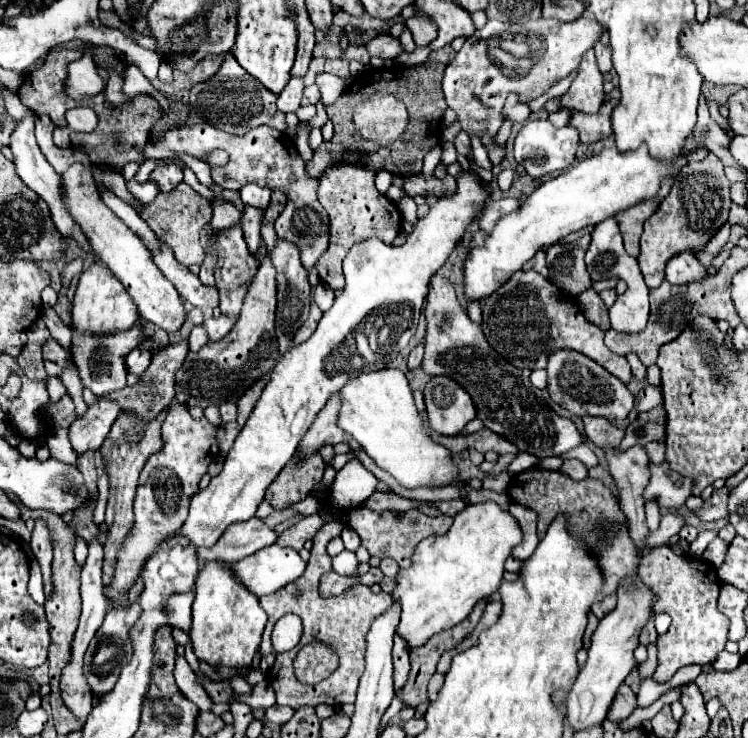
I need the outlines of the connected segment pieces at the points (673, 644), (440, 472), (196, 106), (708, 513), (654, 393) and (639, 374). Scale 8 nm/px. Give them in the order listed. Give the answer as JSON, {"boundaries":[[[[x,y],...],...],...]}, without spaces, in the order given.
{"boundaries":[[[[667,546],[661,548],[653,548],[649,550],[641,564],[639,564],[639,576],[645,580],[645,584],[649,584],[657,596],[659,602],[653,606],[653,612],[667,612],[671,614],[673,622],[669,626],[669,630],[665,634],[661,634],[657,638],[657,650],[659,650],[659,666],[653,674],[653,680],[659,684],[665,684],[673,678],[673,674],[687,664],[709,664],[711,660],[715,660],[715,656],[725,648],[727,644],[727,634],[729,634],[729,618],[725,614],[721,614],[717,610],[717,594],[719,594],[719,578],[717,572],[713,568],[713,564],[705,562],[705,560],[697,560],[697,558],[687,558],[687,556],[677,556],[673,554],[673,550],[669,550]]],[[[385,368],[355,376],[347,380],[347,384],[339,390],[339,398],[339,428],[351,434],[365,448],[365,452],[401,486],[419,488],[453,484],[457,466],[447,448],[435,444],[429,438],[425,420],[415,408],[407,376],[401,370]]],[[[225,54],[225,62],[221,70],[213,78],[199,82],[197,86],[191,88],[189,104],[197,112],[197,116],[203,118],[207,124],[231,134],[245,134],[261,124],[285,132],[287,130],[285,114],[277,110],[275,100],[277,96],[267,92],[259,80],[255,80],[249,72],[245,72],[233,54]]],[[[729,488],[715,490],[713,496],[703,504],[699,512],[695,512],[703,522],[713,522],[727,516],[727,500],[729,500]]],[[[645,386],[639,394],[639,402],[637,402],[637,412],[649,412],[655,406],[663,404],[663,396],[659,386]]],[[[627,354],[627,362],[631,364],[631,372],[633,372],[635,380],[645,382],[645,378],[647,378],[647,368],[637,360],[637,356],[635,356],[635,354]]]]}

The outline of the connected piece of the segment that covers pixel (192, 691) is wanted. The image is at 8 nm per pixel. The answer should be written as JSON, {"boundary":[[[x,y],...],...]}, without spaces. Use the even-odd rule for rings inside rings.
{"boundary":[[[177,656],[175,658],[175,680],[177,680],[177,686],[181,688],[181,692],[185,696],[189,696],[189,700],[193,700],[199,710],[203,712],[209,712],[211,706],[213,706],[213,700],[209,698],[209,694],[203,690],[203,686],[197,682],[197,674],[191,670],[191,666],[187,664],[185,656]]]}

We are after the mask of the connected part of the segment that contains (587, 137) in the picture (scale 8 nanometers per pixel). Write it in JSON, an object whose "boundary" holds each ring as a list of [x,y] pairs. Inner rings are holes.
{"boundary":[[[607,100],[595,114],[583,114],[583,112],[573,112],[569,126],[573,126],[579,132],[579,138],[583,144],[599,142],[607,136],[613,134],[611,130],[611,112],[619,104],[619,100]]]}

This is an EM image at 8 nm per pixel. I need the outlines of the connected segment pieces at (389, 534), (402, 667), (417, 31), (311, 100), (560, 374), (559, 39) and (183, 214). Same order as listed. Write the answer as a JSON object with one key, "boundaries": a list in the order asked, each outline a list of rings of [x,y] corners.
{"boundaries":[[[[355,508],[355,510],[349,510],[345,514],[345,524],[351,526],[359,538],[361,538],[361,544],[367,548],[367,552],[371,556],[377,556],[377,558],[395,558],[397,564],[401,568],[409,568],[411,564],[411,554],[415,550],[415,546],[425,538],[425,536],[431,536],[431,534],[445,534],[449,528],[451,528],[451,522],[453,518],[449,516],[427,516],[427,514],[421,514],[419,510],[409,510],[405,512],[405,516],[401,520],[397,520],[389,510],[385,512],[373,512],[373,510],[367,510],[367,508]]],[[[395,636],[395,646],[393,646],[393,684],[395,684],[395,690],[401,688],[407,678],[409,678],[407,644],[401,636]]],[[[419,12],[419,16],[415,18],[409,18],[405,24],[409,26],[417,46],[427,46],[437,36],[437,28],[435,28],[437,24],[431,18],[427,18],[423,12]]],[[[313,84],[313,86],[307,86],[305,92],[303,92],[303,98],[301,98],[301,106],[307,106],[307,104],[317,104],[321,100],[321,92],[319,88]]],[[[557,350],[549,354],[549,364],[547,364],[547,392],[555,404],[561,408],[569,410],[573,416],[601,416],[607,420],[623,420],[629,416],[633,410],[635,398],[627,390],[627,386],[619,380],[613,378],[603,366],[597,362],[589,360],[581,352],[573,350]]],[[[583,14],[573,22],[539,18],[523,26],[489,20],[481,30],[465,40],[463,48],[445,70],[445,100],[449,108],[457,112],[465,132],[479,138],[485,132],[495,134],[503,124],[501,108],[511,92],[519,94],[523,100],[539,98],[579,66],[583,54],[593,48],[601,32],[607,32],[607,28],[589,14]]],[[[181,182],[175,190],[171,190],[167,194],[159,194],[153,202],[149,202],[149,204],[137,202],[137,206],[133,206],[133,208],[149,224],[149,228],[157,234],[157,238],[173,248],[175,258],[181,264],[185,264],[185,266],[201,264],[201,260],[205,258],[205,252],[199,244],[199,232],[209,222],[209,216],[213,216],[213,212],[209,212],[207,198],[199,196],[193,188],[189,188],[185,182]]]]}

